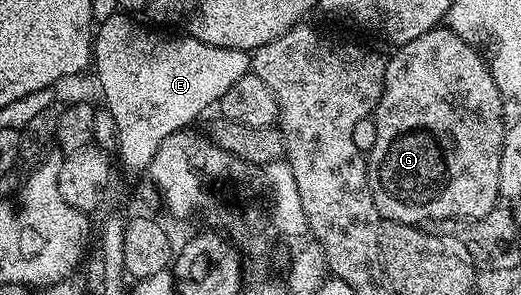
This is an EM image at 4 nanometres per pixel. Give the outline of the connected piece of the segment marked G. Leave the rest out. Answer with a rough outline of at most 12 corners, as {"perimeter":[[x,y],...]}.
{"perimeter":[[440,24],[387,58],[380,219],[494,201],[505,99]]}

